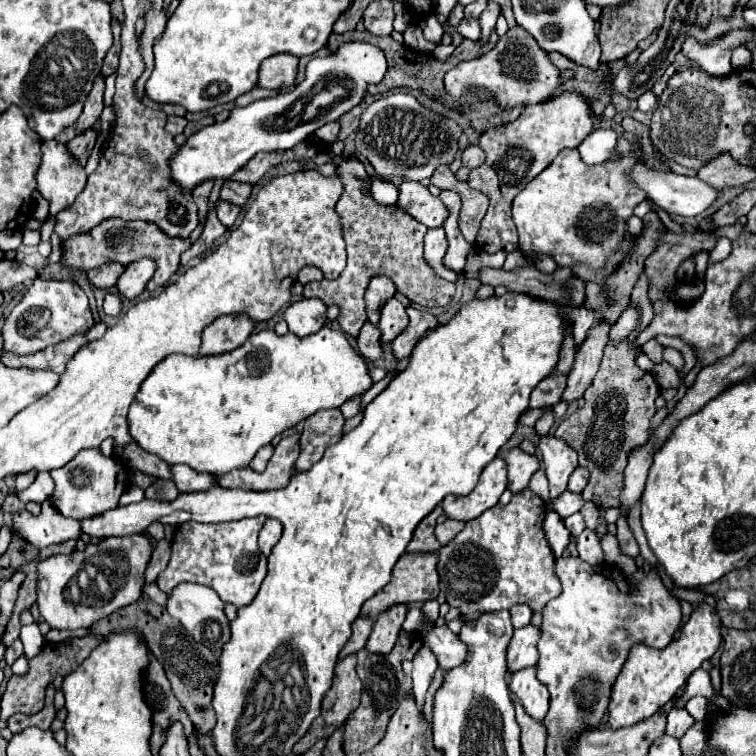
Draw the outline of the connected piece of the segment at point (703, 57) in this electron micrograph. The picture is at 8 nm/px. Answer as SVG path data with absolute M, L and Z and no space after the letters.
M733 30L721 38L715 38L709 46L701 46L691 38L691 40L685 40L681 53L689 60L699 62L707 74L723 76L731 72L731 50L747 42L747 38L751 36L753 32L749 30Z

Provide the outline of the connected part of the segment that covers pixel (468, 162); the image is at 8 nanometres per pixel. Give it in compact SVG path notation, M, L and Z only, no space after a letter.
M469 146L467 150L463 150L463 164L465 164L467 168L473 170L473 168L481 166L483 160L485 160L485 152L483 152L479 146Z

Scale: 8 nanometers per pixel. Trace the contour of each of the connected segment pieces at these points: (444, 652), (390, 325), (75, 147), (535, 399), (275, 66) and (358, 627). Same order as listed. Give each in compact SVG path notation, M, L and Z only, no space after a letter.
M447 624L431 626L427 632L423 632L423 640L437 656L437 662L443 672L459 666L467 654L467 646L461 640L457 640L457 634L453 634L447 628Z
M395 298L387 300L387 304L381 310L381 320L379 320L379 330L381 330L381 342L391 342L393 338L397 338L405 326L409 324L405 306L401 302L397 302Z
M87 130L87 132L79 134L79 136L75 136L67 144L67 148L69 148L71 156L75 156L75 160L79 160L79 164L85 164L87 158L89 158L89 154L91 154L91 150L93 150L93 146L95 146L95 140L97 140L95 132Z
M549 375L535 387L530 396L529 408L536 409L543 406L553 406L561 401L561 394L565 390L566 376Z
M275 54L263 60L259 70L259 86L275 90L281 86L291 86L297 76L297 58L291 54Z
M357 618L353 622L353 634L351 634L349 642L343 646L343 650L339 652L339 658L349 656L349 654L357 654L365 646L365 642L367 642L367 638L371 634L371 628L373 628L373 620Z

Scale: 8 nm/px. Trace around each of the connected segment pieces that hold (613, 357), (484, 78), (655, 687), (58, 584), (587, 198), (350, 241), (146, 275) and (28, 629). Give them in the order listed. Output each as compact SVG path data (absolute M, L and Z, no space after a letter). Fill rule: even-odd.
M641 272L631 292L631 304L637 306L639 310L639 326L623 342L619 344L613 344L611 340L607 342L599 372L595 374L591 386L583 394L583 406L577 408L571 416L567 416L555 432L555 438L561 438L569 446L573 446L579 454L579 462L583 462L587 470L591 470L589 484L581 492L581 496L587 500L587 492L589 492L591 502L599 508L601 518L595 528L595 534L599 538L607 534L607 522L603 520L605 510L619 506L619 494L623 490L623 468L627 466L627 456L635 448L647 442L647 428L655 414L655 400L661 392L655 376L651 372L643 372L635 364L637 348L631 348L631 342L653 320L653 306L647 296L647 290L649 290L649 278L645 272Z
M511 28L497 46L485 56L469 62L461 62L445 74L445 90L459 98L467 90L487 90L497 98L497 104L503 108L513 108L517 104L541 104L553 90L559 88L561 80L569 80L571 72L559 72L547 58L547 52L537 46L537 42L521 28Z
M699 604L693 610L689 622L681 628L681 636L673 640L665 650L635 644L629 652L627 662L623 664L623 670L619 672L613 684L609 720L607 720L609 728L619 730L653 716L663 704L667 704L673 698L673 694L685 684L685 680L717 652L719 644L721 644L721 620L715 608L709 604Z
M145 534L105 538L83 552L49 556L37 562L37 606L45 622L55 630L89 628L93 622L135 602L145 584L145 568L153 546ZM81 574L81 598L73 596L73 584Z
M621 138L617 150L623 154L621 160L603 162L597 166L587 166L577 150L563 150L555 162L547 166L543 174L533 178L523 192L513 200L513 222L519 230L519 248L535 254L551 254L557 266L571 266L573 262L585 262L595 270L603 268L605 260L617 250L619 242L625 238L625 220L633 214L633 206L645 200L645 192L629 182L625 172L633 168L637 156L633 154L633 144Z
M355 158L343 160L339 164L339 178L345 190L337 202L335 212L339 214L343 224L343 238L347 244L347 268L337 280L305 284L303 296L319 298L325 302L325 306L339 306L341 308L339 326L343 328L343 332L347 332L353 338L359 336L361 326L367 320L363 294L373 276L379 274L389 276L397 292L407 296L411 302L417 302L427 308L447 306L455 294L455 284L437 278L435 272L427 266L423 258L423 236L427 228L419 224L413 216L403 212L399 206L381 206L371 198L371 194L363 196L361 182L369 186L369 178L365 166L359 160Z
M143 258L139 262L131 262L129 266L125 266L125 270L119 276L115 288L119 290L119 294L123 298L133 300L145 290L145 286L147 286L149 278L153 276L153 272L155 272L155 262L149 260L149 258Z
M36 623L22 626L19 638L23 643L24 655L29 660L42 650L46 642Z

